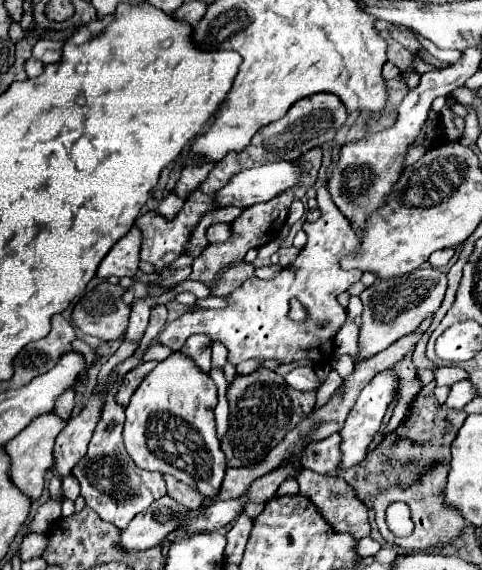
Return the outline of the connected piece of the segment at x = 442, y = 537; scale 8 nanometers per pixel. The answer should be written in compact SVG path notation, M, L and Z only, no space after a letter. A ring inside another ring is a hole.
M438 465L434 469L430 469L416 485L410 487L392 487L382 491L378 497L374 497L374 511L376 511L376 523L380 529L380 535L386 543L398 545L402 549L434 549L434 547L442 547L450 541L454 541L456 537L460 537L460 529L464 527L464 519L462 515L446 505L446 499L442 497L442 489L446 487L446 475L448 475L448 467L446 465ZM394 501L404 501L408 503L410 511L412 511L412 521L414 521L414 533L410 537L396 537L388 525L386 525L386 507Z

